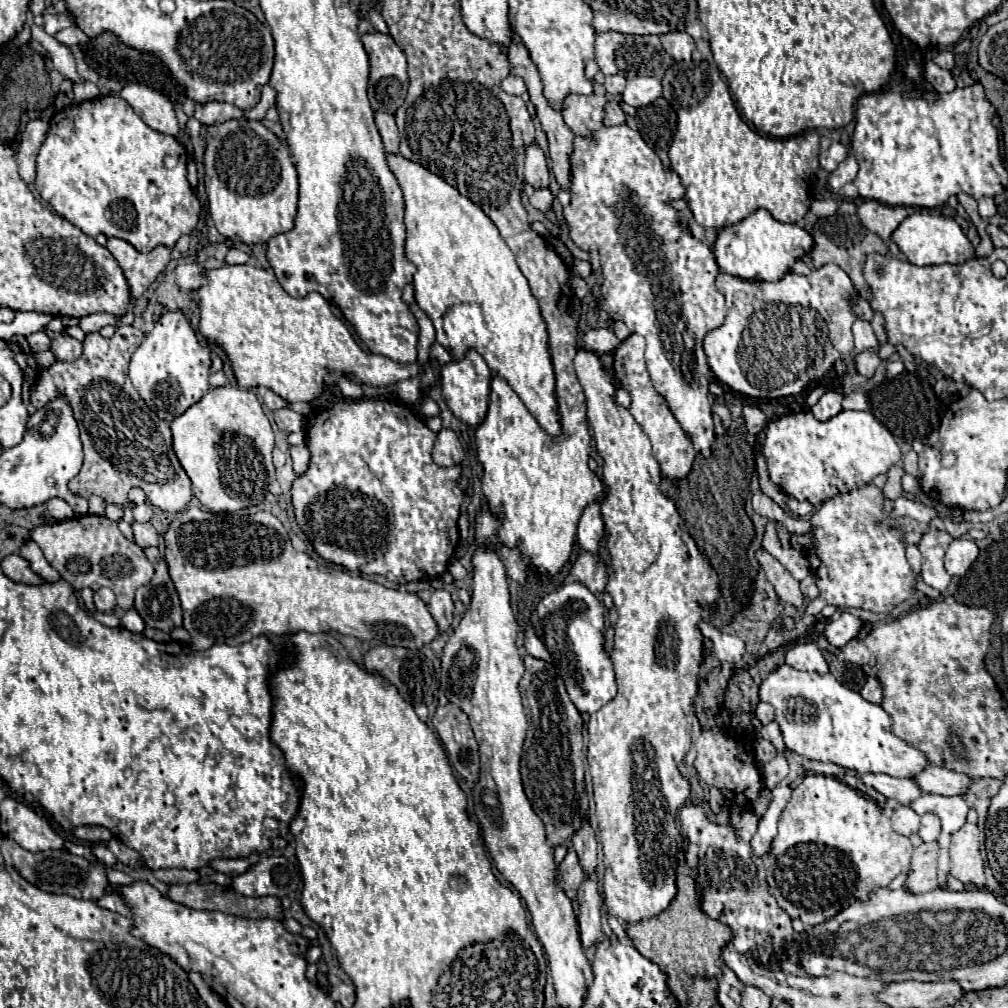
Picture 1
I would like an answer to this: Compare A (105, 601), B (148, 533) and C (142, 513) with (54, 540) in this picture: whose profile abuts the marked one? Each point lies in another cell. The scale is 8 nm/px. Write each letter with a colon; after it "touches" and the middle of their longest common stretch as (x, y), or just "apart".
A: touches (109, 589)
B: touches (137, 544)
C: apart

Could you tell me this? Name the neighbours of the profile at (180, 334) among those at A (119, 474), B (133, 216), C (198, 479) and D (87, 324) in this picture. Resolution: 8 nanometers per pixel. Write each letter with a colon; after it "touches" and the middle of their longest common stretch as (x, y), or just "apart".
A: touches (137, 389)
B: apart
C: touches (190, 405)
D: apart

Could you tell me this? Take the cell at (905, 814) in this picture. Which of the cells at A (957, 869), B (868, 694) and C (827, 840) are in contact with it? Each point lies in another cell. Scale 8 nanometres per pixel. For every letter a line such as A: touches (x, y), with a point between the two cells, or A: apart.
A: apart
B: apart
C: touches (894, 829)

